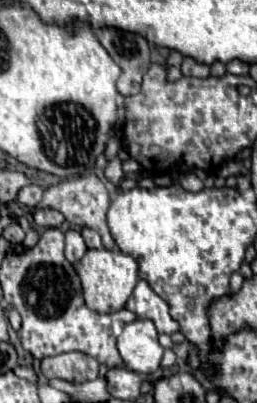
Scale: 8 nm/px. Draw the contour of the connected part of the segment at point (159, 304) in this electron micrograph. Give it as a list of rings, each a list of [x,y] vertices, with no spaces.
[[[139,280],[131,298],[127,300],[127,308],[131,312],[135,312],[139,318],[149,318],[153,320],[153,324],[157,326],[159,332],[165,334],[173,334],[179,330],[179,324],[175,324],[175,320],[169,314],[169,306],[167,302],[157,296],[149,284],[145,280]]]

